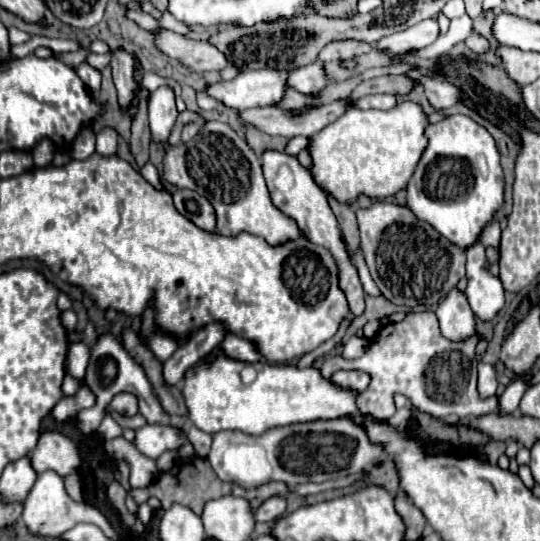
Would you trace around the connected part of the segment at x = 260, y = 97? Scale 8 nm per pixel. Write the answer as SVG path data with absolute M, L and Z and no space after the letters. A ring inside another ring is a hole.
M263 69L263 71L243 71L231 81L211 83L203 87L203 93L225 103L233 109L247 109L257 105L273 105L283 97L287 89L287 71Z

